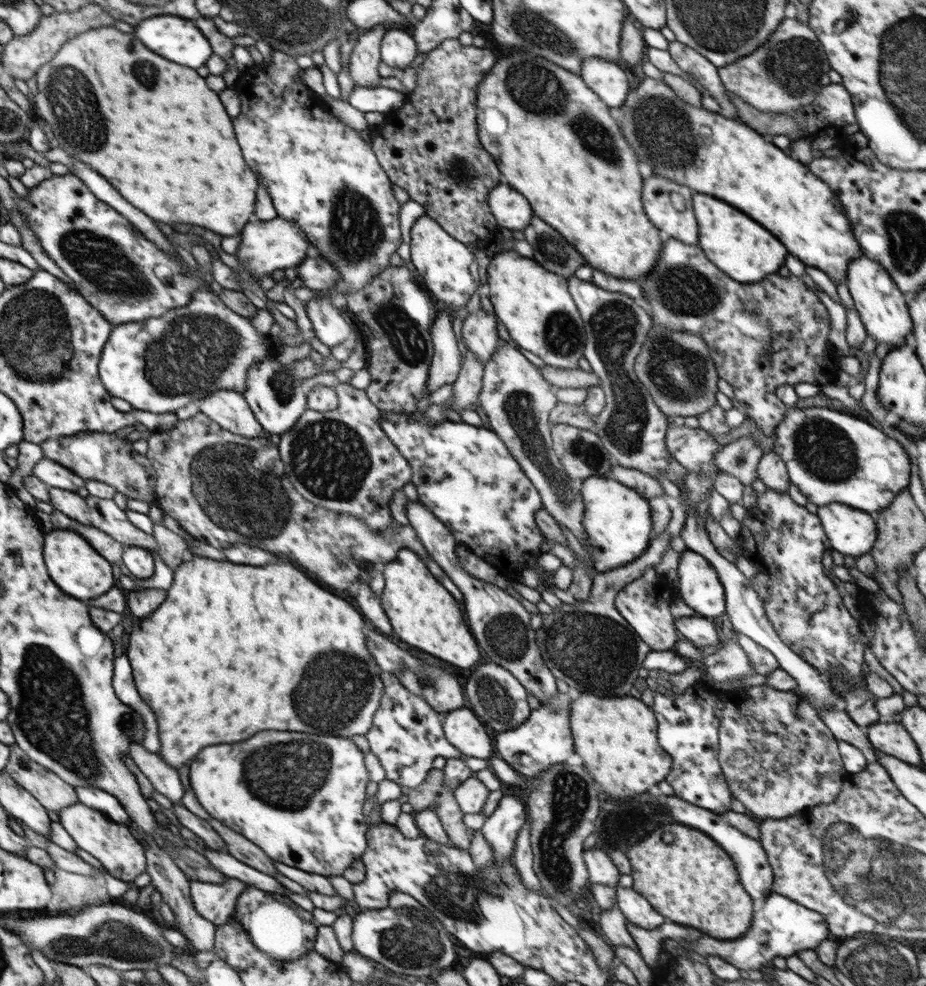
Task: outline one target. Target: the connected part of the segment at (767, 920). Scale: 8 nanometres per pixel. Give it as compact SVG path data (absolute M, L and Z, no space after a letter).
M771 892L765 901L753 914L752 926L742 938L732 941L718 940L702 934L698 940L690 940L688 948L702 956L718 956L739 969L761 969L776 956L785 959L794 956L804 949L815 949L823 940L828 939L829 928L825 918L816 911Z

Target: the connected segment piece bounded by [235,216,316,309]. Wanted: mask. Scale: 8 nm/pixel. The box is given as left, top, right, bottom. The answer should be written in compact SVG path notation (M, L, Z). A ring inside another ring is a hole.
M278 216L272 220L256 220L256 224L248 224L241 233L242 240L235 256L243 269L235 271L236 276L242 281L243 294L250 302L258 309L268 309L269 299L259 284L260 278L269 277L275 270L298 267L307 256L315 255L316 248L310 244L296 223Z

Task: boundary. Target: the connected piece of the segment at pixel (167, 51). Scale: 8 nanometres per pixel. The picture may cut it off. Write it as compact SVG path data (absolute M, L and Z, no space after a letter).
M154 15L139 22L135 28L135 36L138 37L149 49L160 56L168 56L168 60L176 60L176 64L190 68L200 68L207 64L207 60L213 55L213 50L208 39L200 32L193 20L174 15Z

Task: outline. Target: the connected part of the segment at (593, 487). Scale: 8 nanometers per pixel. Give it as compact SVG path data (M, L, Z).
M611 476L584 479L581 495L585 504L582 522L589 538L588 543L582 545L592 557L596 570L611 571L644 554L654 536L651 508L645 496Z

